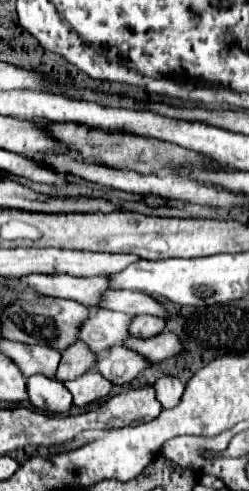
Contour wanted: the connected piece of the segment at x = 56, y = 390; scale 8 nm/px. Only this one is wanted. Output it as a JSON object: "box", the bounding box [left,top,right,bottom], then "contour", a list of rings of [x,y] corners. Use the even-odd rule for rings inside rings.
{"box":[27,374,73,414],"contour":[[[39,374],[31,376],[27,378],[27,392],[29,392],[29,402],[45,412],[65,414],[73,406],[69,390],[59,380],[51,380]]]}

